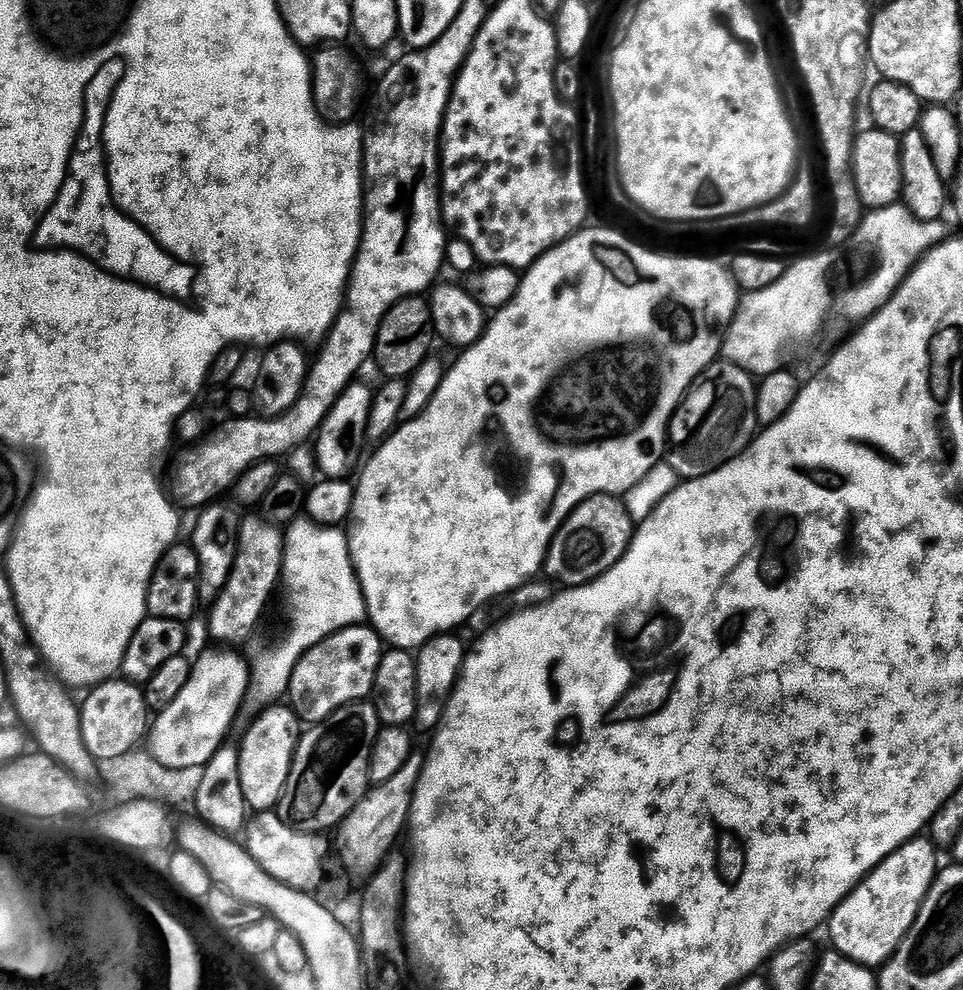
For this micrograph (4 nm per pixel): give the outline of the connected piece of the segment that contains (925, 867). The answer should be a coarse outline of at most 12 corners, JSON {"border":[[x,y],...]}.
{"border":[[937,845],[886,857],[832,911],[831,947],[873,970],[914,926]]}

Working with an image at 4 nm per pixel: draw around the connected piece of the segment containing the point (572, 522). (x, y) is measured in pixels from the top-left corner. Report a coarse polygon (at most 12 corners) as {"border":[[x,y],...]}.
{"border":[[612,494],[564,519],[546,557],[561,585],[624,557],[634,520]]}

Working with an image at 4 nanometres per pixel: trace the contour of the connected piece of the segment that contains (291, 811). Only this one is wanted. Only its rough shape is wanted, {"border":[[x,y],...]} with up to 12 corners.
{"border":[[371,702],[301,735],[278,805],[305,834],[370,791]]}

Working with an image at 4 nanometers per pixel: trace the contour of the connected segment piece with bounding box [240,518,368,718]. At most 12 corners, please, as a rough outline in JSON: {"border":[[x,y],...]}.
{"border":[[284,532],[284,640],[251,657],[240,716],[288,696],[312,647],[363,625],[348,533]]}

